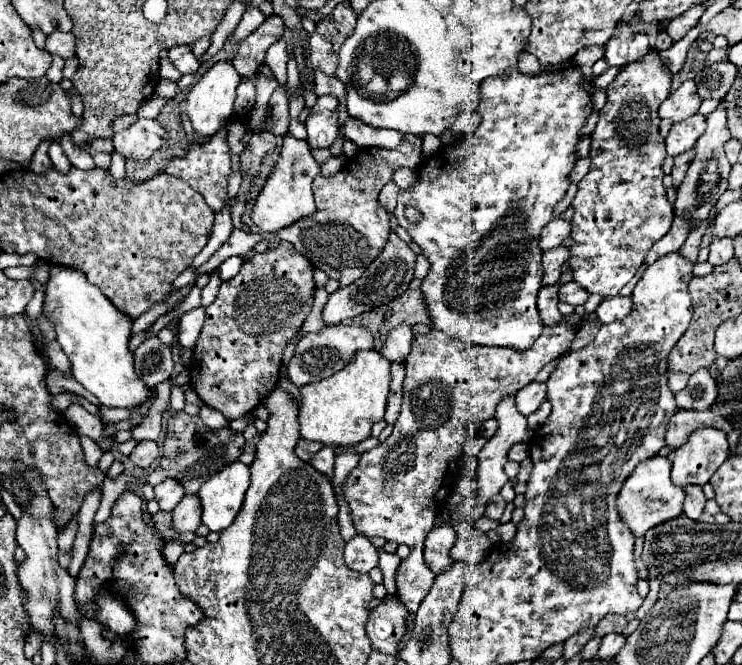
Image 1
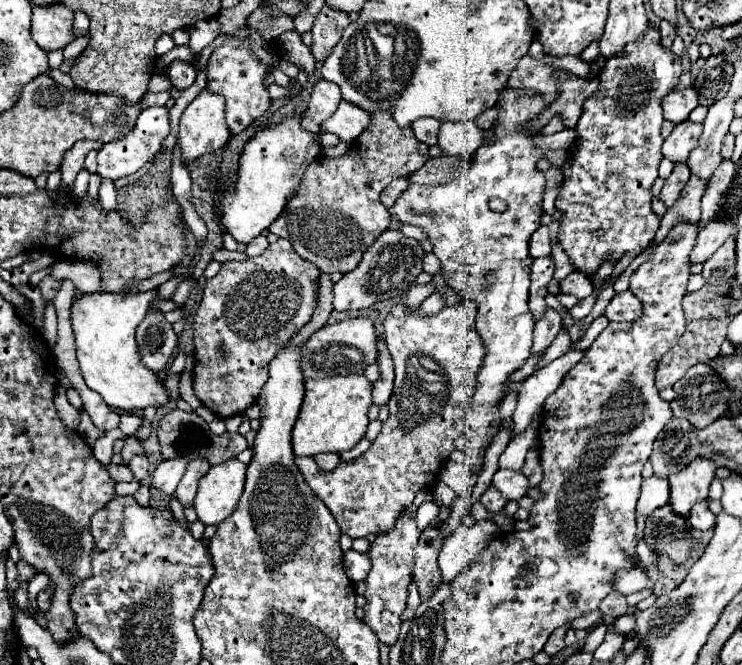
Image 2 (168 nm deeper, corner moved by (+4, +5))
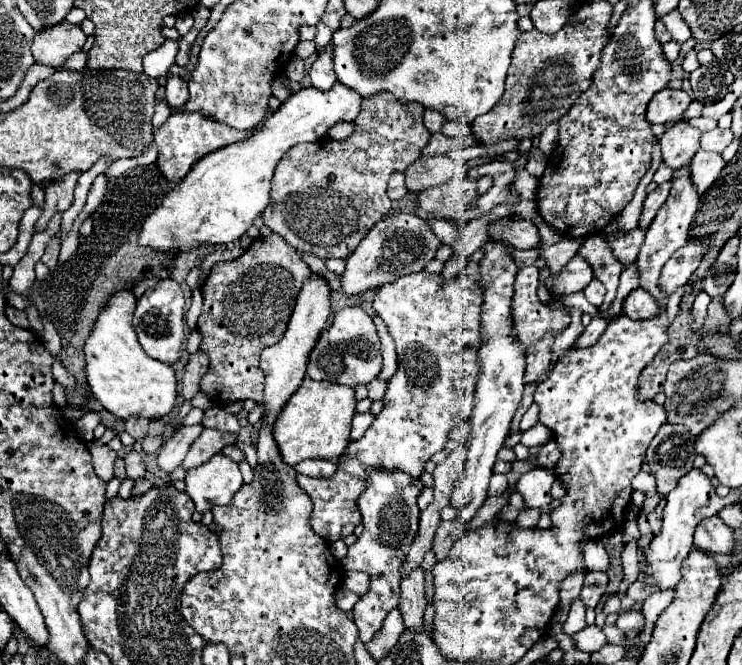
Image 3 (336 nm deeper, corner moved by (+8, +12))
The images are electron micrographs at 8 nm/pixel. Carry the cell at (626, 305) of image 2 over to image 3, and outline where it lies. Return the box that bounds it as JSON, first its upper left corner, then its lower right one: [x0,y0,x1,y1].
[623,288,661,320]

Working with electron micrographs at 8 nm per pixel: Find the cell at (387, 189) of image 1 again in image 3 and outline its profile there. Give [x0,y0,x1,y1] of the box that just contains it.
[387,172,407,200]

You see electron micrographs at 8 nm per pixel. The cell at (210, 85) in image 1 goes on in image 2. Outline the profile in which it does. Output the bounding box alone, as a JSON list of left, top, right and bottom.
[177,87,229,163]

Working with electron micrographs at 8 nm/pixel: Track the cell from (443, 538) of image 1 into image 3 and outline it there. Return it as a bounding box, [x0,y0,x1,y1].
[399,570,425,630]

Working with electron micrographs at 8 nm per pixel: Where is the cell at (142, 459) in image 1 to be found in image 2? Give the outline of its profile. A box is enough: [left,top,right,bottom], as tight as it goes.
[129,455,149,481]

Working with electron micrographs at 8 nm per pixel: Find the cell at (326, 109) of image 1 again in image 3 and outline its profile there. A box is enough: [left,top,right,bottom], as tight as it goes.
[309,42,337,90]

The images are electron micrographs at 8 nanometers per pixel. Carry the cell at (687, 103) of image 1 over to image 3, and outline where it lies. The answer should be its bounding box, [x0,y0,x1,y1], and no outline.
[647,90,691,124]

